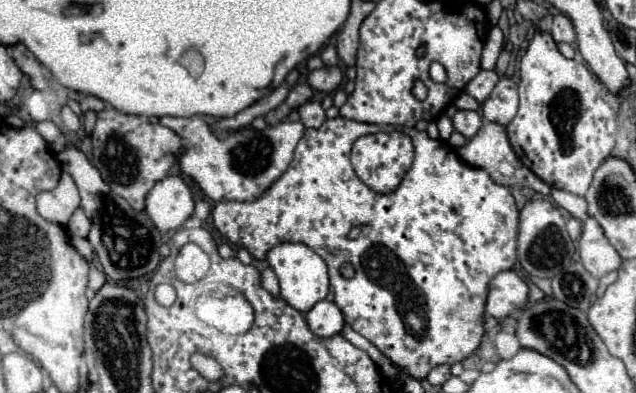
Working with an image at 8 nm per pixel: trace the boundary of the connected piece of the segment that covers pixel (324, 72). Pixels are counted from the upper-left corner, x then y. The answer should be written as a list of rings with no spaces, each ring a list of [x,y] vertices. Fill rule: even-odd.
[[[324,66],[320,70],[312,70],[308,74],[308,84],[314,88],[314,90],[320,90],[320,92],[334,92],[342,82],[342,72],[338,66]]]

